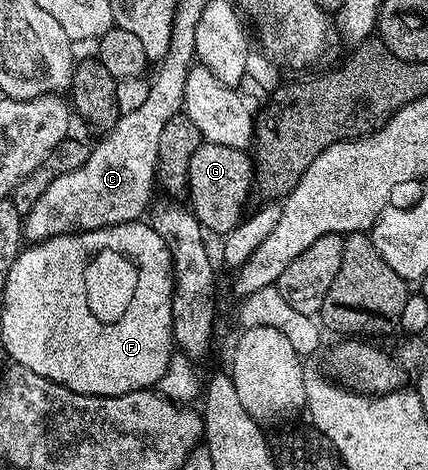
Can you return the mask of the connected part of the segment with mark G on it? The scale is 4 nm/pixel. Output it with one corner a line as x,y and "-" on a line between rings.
204,142
193,153
187,174
189,210
197,217
204,232
225,237
245,218
243,206
253,195
253,159
247,151
229,149
229,145

